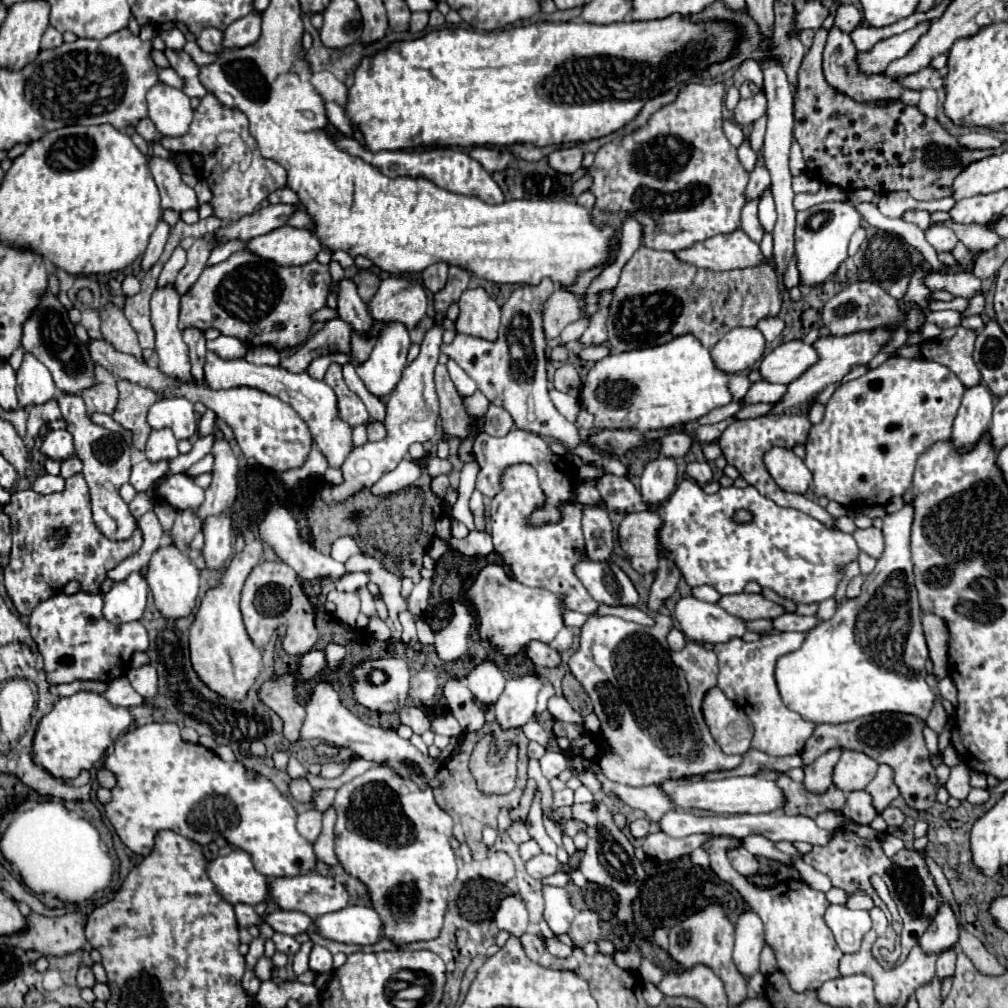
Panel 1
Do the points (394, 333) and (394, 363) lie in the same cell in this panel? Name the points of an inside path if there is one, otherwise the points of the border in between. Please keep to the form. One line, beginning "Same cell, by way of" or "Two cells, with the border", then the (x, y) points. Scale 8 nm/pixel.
Same cell, by way of (391, 348)

